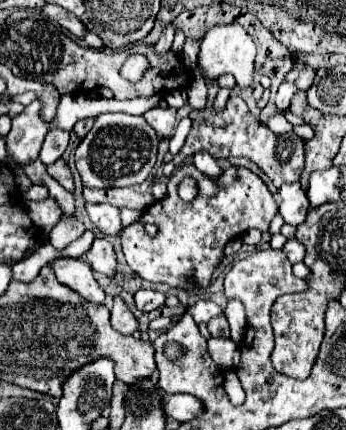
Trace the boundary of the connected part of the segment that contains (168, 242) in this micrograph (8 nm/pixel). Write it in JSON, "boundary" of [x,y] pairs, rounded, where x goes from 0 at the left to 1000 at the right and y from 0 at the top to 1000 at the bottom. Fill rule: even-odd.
{"boundary":[[[555,379],[526,384],[486,416],[486,453],[468,467],[439,472],[410,491],[405,509],[376,519],[353,542],[353,584],[364,612],[387,635],[439,658],[486,658],[520,672],[595,672],[607,649],[636,616],[630,588],[642,588],[659,556],[705,547],[717,533],[740,528],[775,537],[780,514],[798,505],[803,477],[769,435],[769,426],[705,388],[659,388],[642,412],[607,416],[590,412]],[[532,412],[555,412],[572,430],[572,453],[561,467],[538,472],[514,453],[514,430]],[[422,519],[457,523],[457,547],[428,570],[428,542],[416,537]],[[549,542],[549,547],[543,547]]]}

